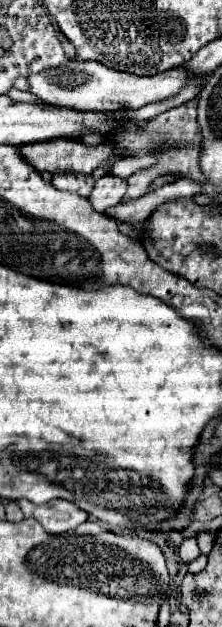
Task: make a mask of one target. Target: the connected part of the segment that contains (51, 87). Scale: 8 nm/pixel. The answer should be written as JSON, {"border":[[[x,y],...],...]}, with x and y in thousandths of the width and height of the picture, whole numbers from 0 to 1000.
{"border":[[[311,97],[311,104],[266,104],[257,110],[203,110],[149,123],[122,123],[131,148],[212,167],[365,174],[365,177],[545,177],[545,174],[635,174],[662,164],[734,161],[815,145],[815,139],[869,126],[833,107],[761,110],[680,123],[617,123],[590,116],[545,116],[491,110],[437,97]]]}

